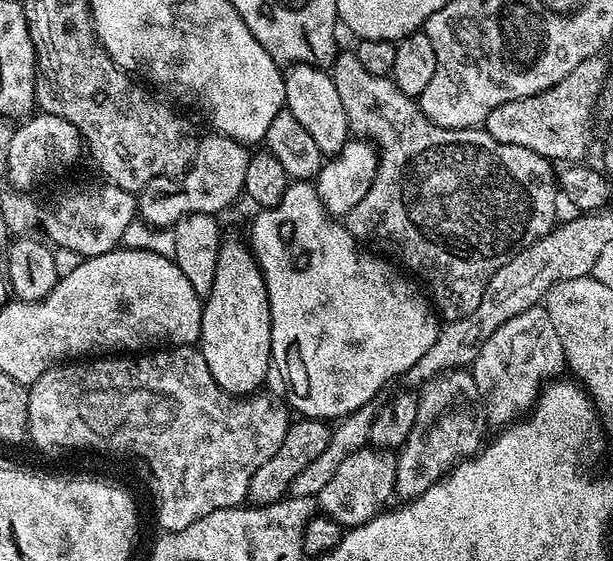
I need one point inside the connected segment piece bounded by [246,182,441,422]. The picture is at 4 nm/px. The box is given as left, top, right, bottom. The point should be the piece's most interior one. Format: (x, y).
(344, 323)

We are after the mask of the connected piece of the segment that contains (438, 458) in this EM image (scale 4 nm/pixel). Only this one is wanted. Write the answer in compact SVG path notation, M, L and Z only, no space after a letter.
M453 370L435 376L419 389L414 430L396 456L396 491L401 501L413 500L447 476L456 465L480 451L485 443L486 416L482 411L482 393L471 371Z

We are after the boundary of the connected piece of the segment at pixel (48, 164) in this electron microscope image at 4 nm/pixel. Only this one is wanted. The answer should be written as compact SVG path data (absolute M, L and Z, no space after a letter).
M49 112L32 114L23 121L24 124L13 131L10 138L10 158L8 159L7 183L13 189L35 190L43 180L72 168L82 156L80 131L66 118L58 118Z

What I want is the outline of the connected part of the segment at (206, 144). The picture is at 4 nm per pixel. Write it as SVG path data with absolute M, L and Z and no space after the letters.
M211 135L199 137L192 165L179 177L178 182L167 176L159 176L138 193L138 216L145 224L154 228L171 229L190 214L216 216L236 199L241 199L246 182L249 149L226 135Z

